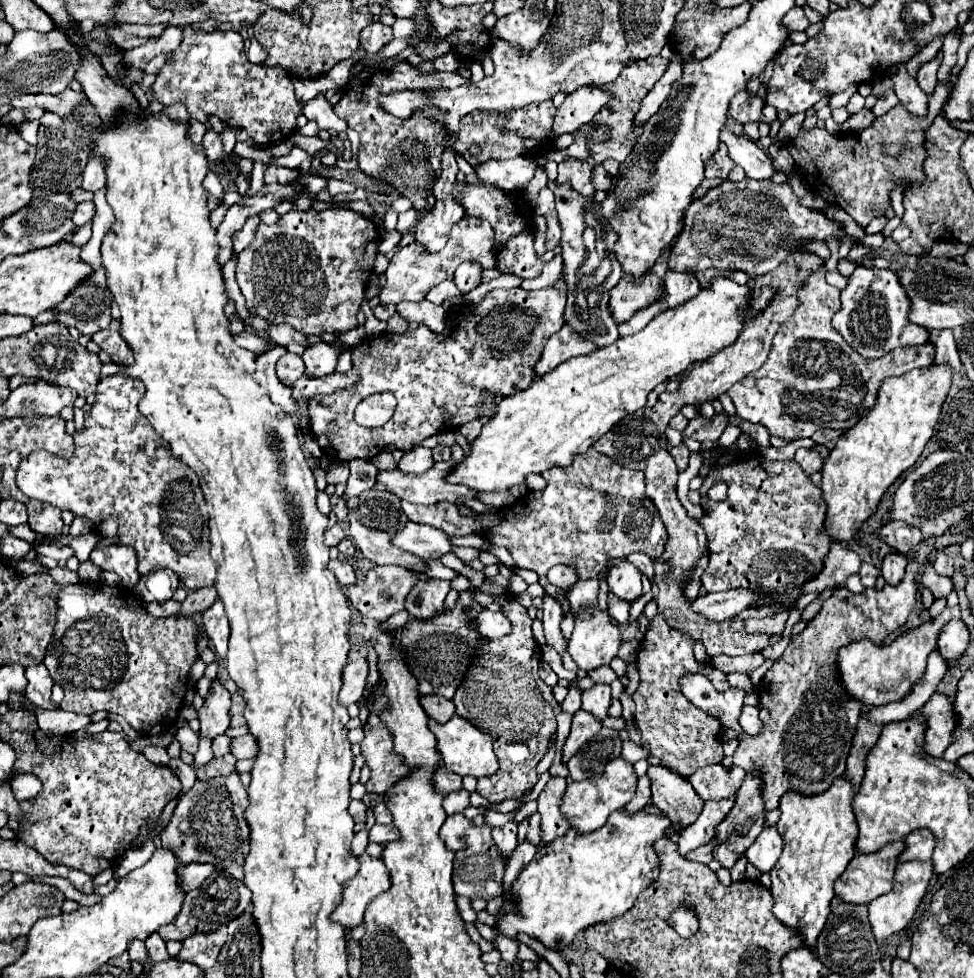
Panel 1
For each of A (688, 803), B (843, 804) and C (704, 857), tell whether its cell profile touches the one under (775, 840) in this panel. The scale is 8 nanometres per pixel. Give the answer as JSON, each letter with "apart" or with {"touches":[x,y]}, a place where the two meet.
{"A":"apart","B":{"touches":[782,847]},"C":"apart"}

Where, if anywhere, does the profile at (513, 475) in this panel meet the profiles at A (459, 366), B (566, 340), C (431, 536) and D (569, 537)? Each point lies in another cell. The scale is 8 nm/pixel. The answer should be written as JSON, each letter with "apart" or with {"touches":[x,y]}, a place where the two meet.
{"A":{"touches":[512,395]},"B":{"touches":[566,360]},"C":"apart","D":{"touches":[569,464]}}

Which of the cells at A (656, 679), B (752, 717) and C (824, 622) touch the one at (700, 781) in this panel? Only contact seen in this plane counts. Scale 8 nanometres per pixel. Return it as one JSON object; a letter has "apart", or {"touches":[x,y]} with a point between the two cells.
{"A":{"touches":[702,767]},"B":"apart","C":{"touches":[741,767]}}

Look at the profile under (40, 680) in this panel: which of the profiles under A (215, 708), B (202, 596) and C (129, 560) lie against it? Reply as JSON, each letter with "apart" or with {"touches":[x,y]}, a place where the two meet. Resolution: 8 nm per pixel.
{"A":"apart","B":"apart","C":"apart"}

